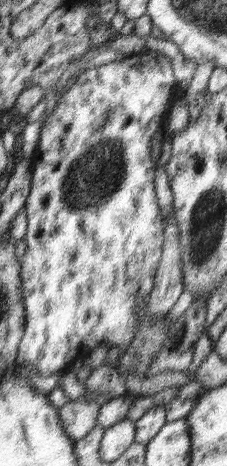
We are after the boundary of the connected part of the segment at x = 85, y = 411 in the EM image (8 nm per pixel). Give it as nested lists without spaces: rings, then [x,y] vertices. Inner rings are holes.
[[[86,400],[68,401],[59,408],[65,433],[74,441],[84,438],[96,425],[101,405]]]

